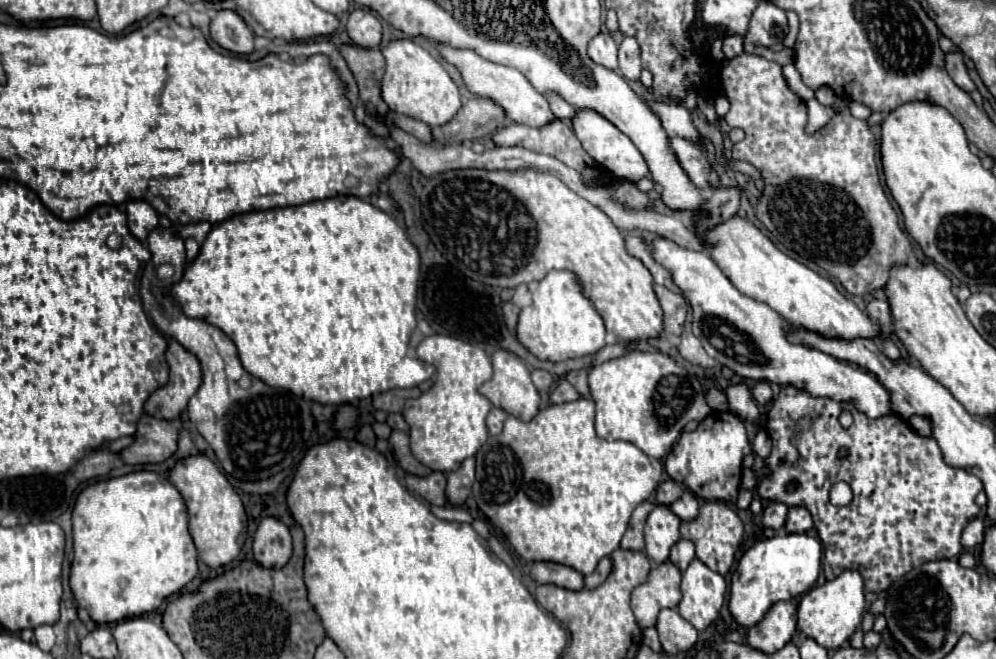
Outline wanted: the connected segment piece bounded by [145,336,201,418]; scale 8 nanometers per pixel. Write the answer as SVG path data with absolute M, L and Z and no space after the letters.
M165 336L165 340L169 382L149 396L145 412L155 418L177 418L201 384L201 366L195 354L185 350L175 338Z

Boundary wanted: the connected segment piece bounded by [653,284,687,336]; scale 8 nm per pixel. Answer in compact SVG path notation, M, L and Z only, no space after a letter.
M655 284L653 288L655 288L655 294L663 308L663 332L679 336L683 332L683 322L685 322L685 314L687 314L685 298L677 292L667 290L665 286Z

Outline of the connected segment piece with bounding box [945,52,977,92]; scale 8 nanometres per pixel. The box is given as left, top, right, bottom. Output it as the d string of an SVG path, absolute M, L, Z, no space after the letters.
M955 52L955 54L947 54L947 56L945 56L945 64L947 64L947 72L949 72L949 76L953 78L953 82L955 82L959 88L963 88L965 92L973 92L973 90L977 90L975 84L973 84L973 80L971 80L969 74L967 74L967 68L965 68L963 58L961 58L959 52Z

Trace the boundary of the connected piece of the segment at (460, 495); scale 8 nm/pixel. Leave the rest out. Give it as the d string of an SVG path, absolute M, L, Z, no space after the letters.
M469 458L461 464L457 472L447 474L447 500L453 506L463 506L467 496L471 494L471 486L475 480L475 460Z

